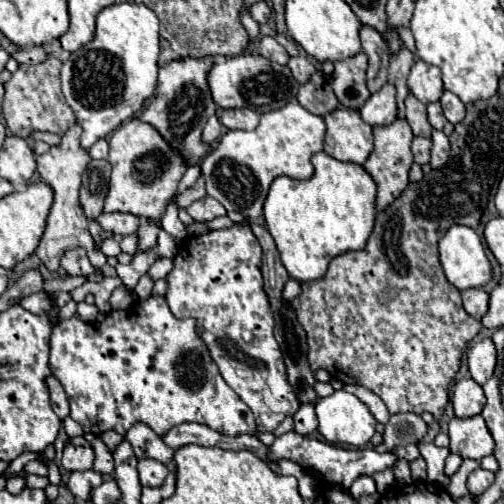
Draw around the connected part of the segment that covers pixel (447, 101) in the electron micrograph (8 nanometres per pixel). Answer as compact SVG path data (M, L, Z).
M445 90L443 96L441 96L441 108L443 108L443 114L445 118L451 122L451 124L457 124L465 118L465 104L459 100L457 94Z

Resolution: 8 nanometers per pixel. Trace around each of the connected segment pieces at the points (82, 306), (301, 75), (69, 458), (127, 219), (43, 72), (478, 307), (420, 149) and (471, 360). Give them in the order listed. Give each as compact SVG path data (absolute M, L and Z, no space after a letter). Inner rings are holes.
M79 302L77 304L77 314L79 314L79 318L83 320L83 322L95 322L95 316L99 314L99 310L97 310L97 306L95 304L87 304L87 302Z
M295 56L295 58L289 58L289 64L287 64L295 76L295 80L299 80L301 84L305 84L311 74L315 72L315 66L305 58L305 56Z
M67 444L65 452L63 452L63 460L61 466L69 472L75 470L91 470L93 468L93 460L95 460L95 452L91 446L73 446Z
M103 212L97 218L97 222L99 222L99 226L105 232L121 234L121 236L129 236L139 226L139 218L137 216L131 216L131 214L125 214L125 212L109 212L109 214Z
M49 54L47 60L41 64L19 64L19 70L13 72L9 82L5 82L3 116L13 134L23 136L25 140L29 138L31 130L47 130L53 134L63 134L75 122L75 114L71 106L65 102L65 96L61 92L59 70L61 60Z
M469 288L461 292L463 298L463 308L467 310L469 316L473 318L481 318L487 312L487 304L489 304L489 294L481 288Z
M413 138L411 144L411 152L417 164L427 164L429 162L429 154L431 154L431 140L429 138Z
M485 338L473 344L473 348L467 354L469 372L477 384L485 384L493 376L495 362L497 362L497 354L495 354L495 346L491 338Z

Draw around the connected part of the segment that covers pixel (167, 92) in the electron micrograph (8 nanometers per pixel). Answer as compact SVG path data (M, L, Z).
M203 56L203 58L181 58L173 60L167 66L159 68L159 82L153 94L153 100L149 100L149 106L139 116L141 120L147 120L149 124L155 124L159 132L163 132L163 138L169 144L175 144L179 152L187 152L189 166L197 164L207 154L207 144L201 142L201 130L209 116L215 114L217 104L213 102L207 76L213 66L215 56Z

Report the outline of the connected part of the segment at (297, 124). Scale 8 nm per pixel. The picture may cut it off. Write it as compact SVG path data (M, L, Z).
M289 102L279 110L265 112L255 130L225 132L217 150L205 158L201 170L207 194L221 202L227 212L241 212L251 220L259 218L263 214L269 186L277 176L289 176L295 180L307 180L313 176L311 154L323 150L323 138L323 118L307 112L299 102Z

